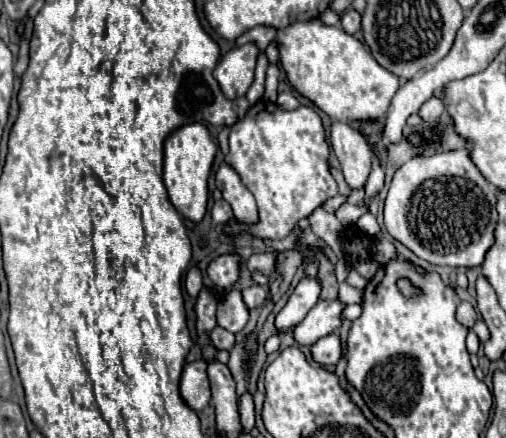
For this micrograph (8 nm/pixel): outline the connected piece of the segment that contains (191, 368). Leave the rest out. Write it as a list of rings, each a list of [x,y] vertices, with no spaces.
[[[203,360],[191,362],[183,368],[179,392],[181,392],[181,398],[185,400],[185,404],[189,408],[193,408],[195,412],[203,410],[209,404],[211,388],[209,388],[209,380],[207,380],[207,364],[203,364]]]

